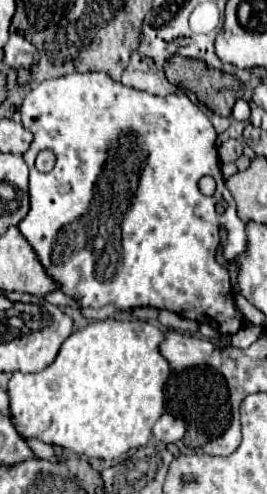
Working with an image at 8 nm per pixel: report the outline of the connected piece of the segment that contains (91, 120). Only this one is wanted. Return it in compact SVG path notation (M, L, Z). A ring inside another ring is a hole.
M74 72L62 78L44 80L38 86L34 86L24 96L24 104L20 112L22 112L22 124L34 134L34 140L30 148L24 152L24 162L30 168L30 212L18 222L18 230L36 252L46 274L58 284L58 290L74 298L82 308L98 310L106 304L114 304L118 310L134 310L140 306L152 306L158 310L164 308L164 310L178 312L184 318L190 318L196 322L208 322L222 334L234 334L244 326L244 316L238 312L234 304L230 274L216 260L216 250L220 248L220 228L226 228L226 244L224 244L226 260L232 260L246 250L244 222L236 214L236 202L230 196L224 184L222 172L220 172L220 160L218 160L218 150L216 150L216 130L212 122L206 118L206 114L184 92L178 92L174 96L154 96L154 94L124 86L122 82L112 80L104 72L84 72L84 74ZM40 150L52 150L56 154L56 164L46 174L38 172L34 166L34 160ZM202 176L212 176L216 180L216 192L212 196L204 196L198 190L198 180Z

